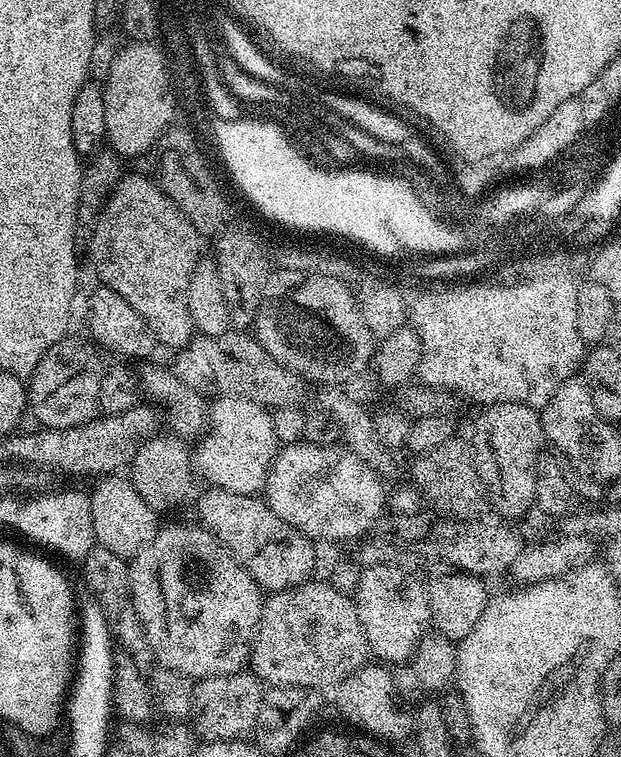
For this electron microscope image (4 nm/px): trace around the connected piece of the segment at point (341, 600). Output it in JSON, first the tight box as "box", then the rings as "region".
{"box":[250,578,370,690],"region":[[[312,578],[293,588],[273,592],[265,599],[256,637],[252,639],[250,671],[265,685],[274,688],[302,686],[324,690],[327,684],[335,686],[351,672],[361,668],[369,656],[370,645],[366,630],[362,630],[362,622],[358,618],[355,599],[334,590],[331,582],[319,584],[316,578]]]}

